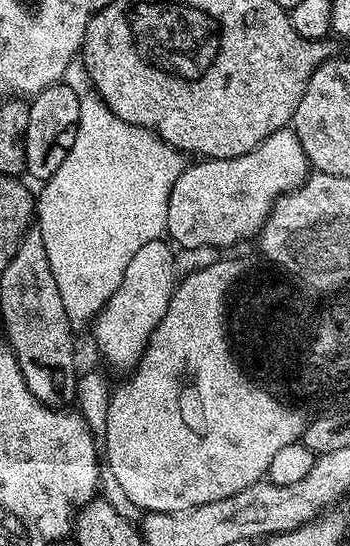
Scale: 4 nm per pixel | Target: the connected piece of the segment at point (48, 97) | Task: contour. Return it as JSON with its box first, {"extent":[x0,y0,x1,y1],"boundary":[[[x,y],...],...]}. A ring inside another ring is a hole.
{"extent":[25,82,81,182],"boundary":[[[58,82],[47,86],[28,101],[27,138],[25,139],[25,172],[38,182],[52,178],[55,170],[63,166],[63,158],[75,146],[75,134],[79,126],[81,96],[71,85]]]}

